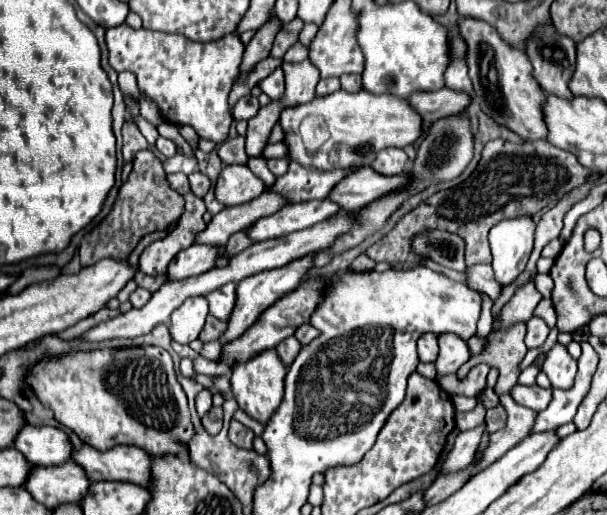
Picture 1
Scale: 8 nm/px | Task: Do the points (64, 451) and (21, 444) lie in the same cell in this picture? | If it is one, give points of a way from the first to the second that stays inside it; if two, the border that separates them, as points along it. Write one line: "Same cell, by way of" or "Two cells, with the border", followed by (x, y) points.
Same cell, by way of (23, 437)

